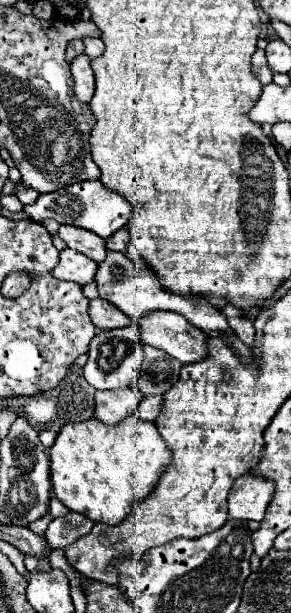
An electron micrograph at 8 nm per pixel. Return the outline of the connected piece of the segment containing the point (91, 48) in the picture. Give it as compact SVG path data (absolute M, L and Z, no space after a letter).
M89 36L89 38L83 38L83 42L85 42L85 52L87 52L91 58L95 58L95 56L99 56L99 54L103 52L103 42L101 42L99 38Z

